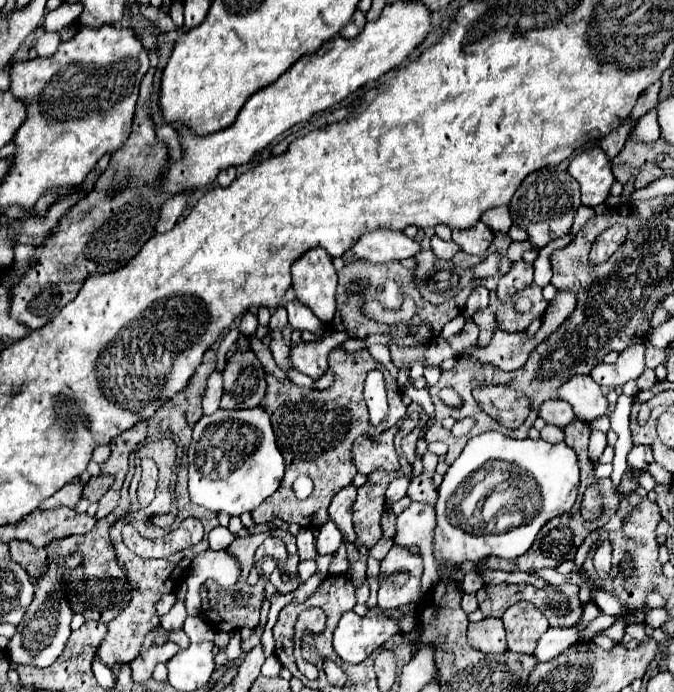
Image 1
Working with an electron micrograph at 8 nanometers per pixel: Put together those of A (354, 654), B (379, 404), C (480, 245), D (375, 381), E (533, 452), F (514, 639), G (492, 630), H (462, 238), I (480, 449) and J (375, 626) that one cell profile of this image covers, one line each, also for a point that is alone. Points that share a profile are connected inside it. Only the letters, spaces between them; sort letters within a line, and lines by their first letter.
A J
B D
C H
E I
F
G

